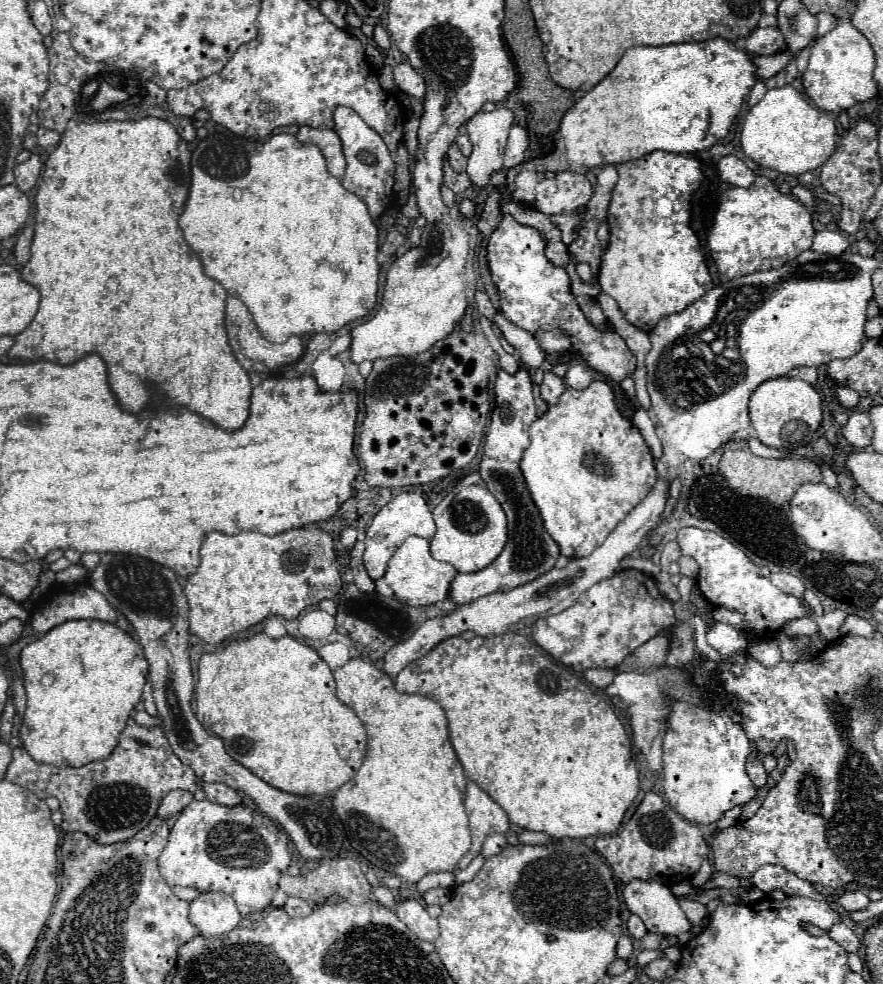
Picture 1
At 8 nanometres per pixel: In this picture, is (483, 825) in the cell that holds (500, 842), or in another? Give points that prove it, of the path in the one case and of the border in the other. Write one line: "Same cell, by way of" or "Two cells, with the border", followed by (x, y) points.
Two cells, with the border (481, 853), (484, 840), (488, 836), (491, 836), (492, 834), (505, 833)

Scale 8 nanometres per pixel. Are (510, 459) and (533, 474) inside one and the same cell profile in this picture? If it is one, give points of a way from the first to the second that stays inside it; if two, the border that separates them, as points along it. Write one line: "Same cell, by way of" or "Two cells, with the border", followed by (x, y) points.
Two cells, with the border (531, 440), (530, 446), (522, 454), (520, 468), (534, 502)

